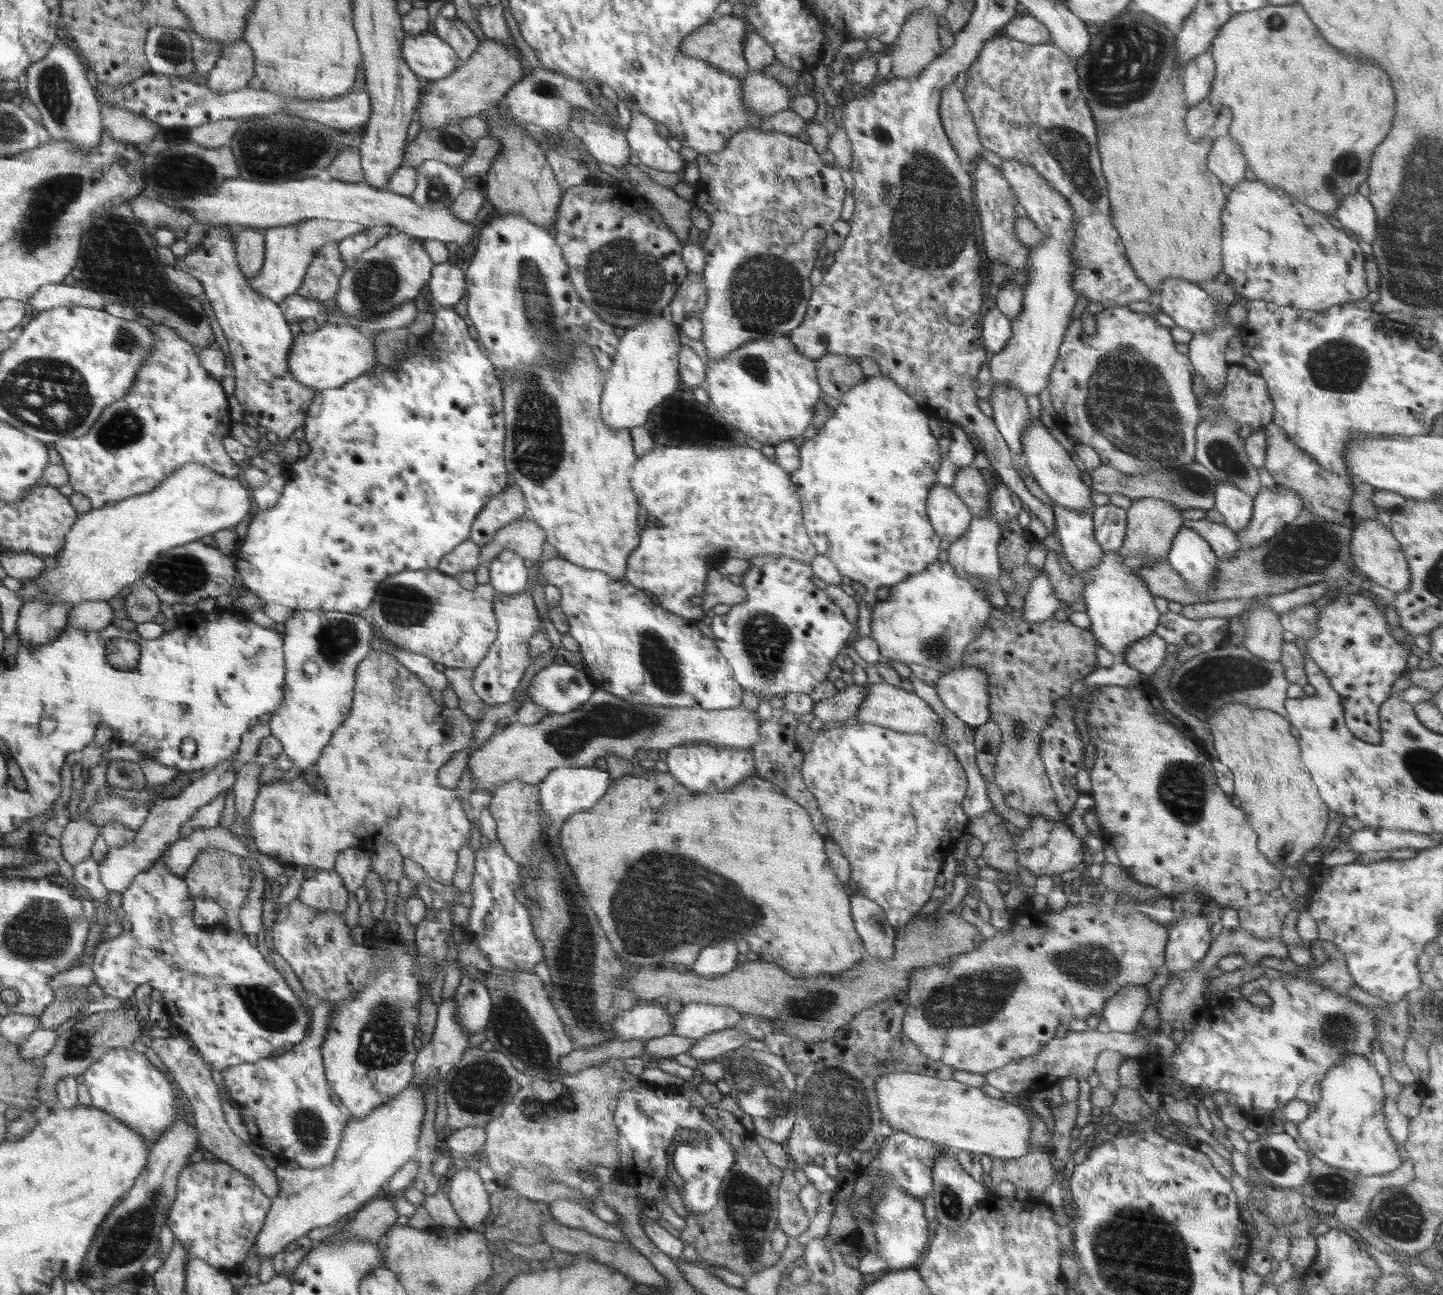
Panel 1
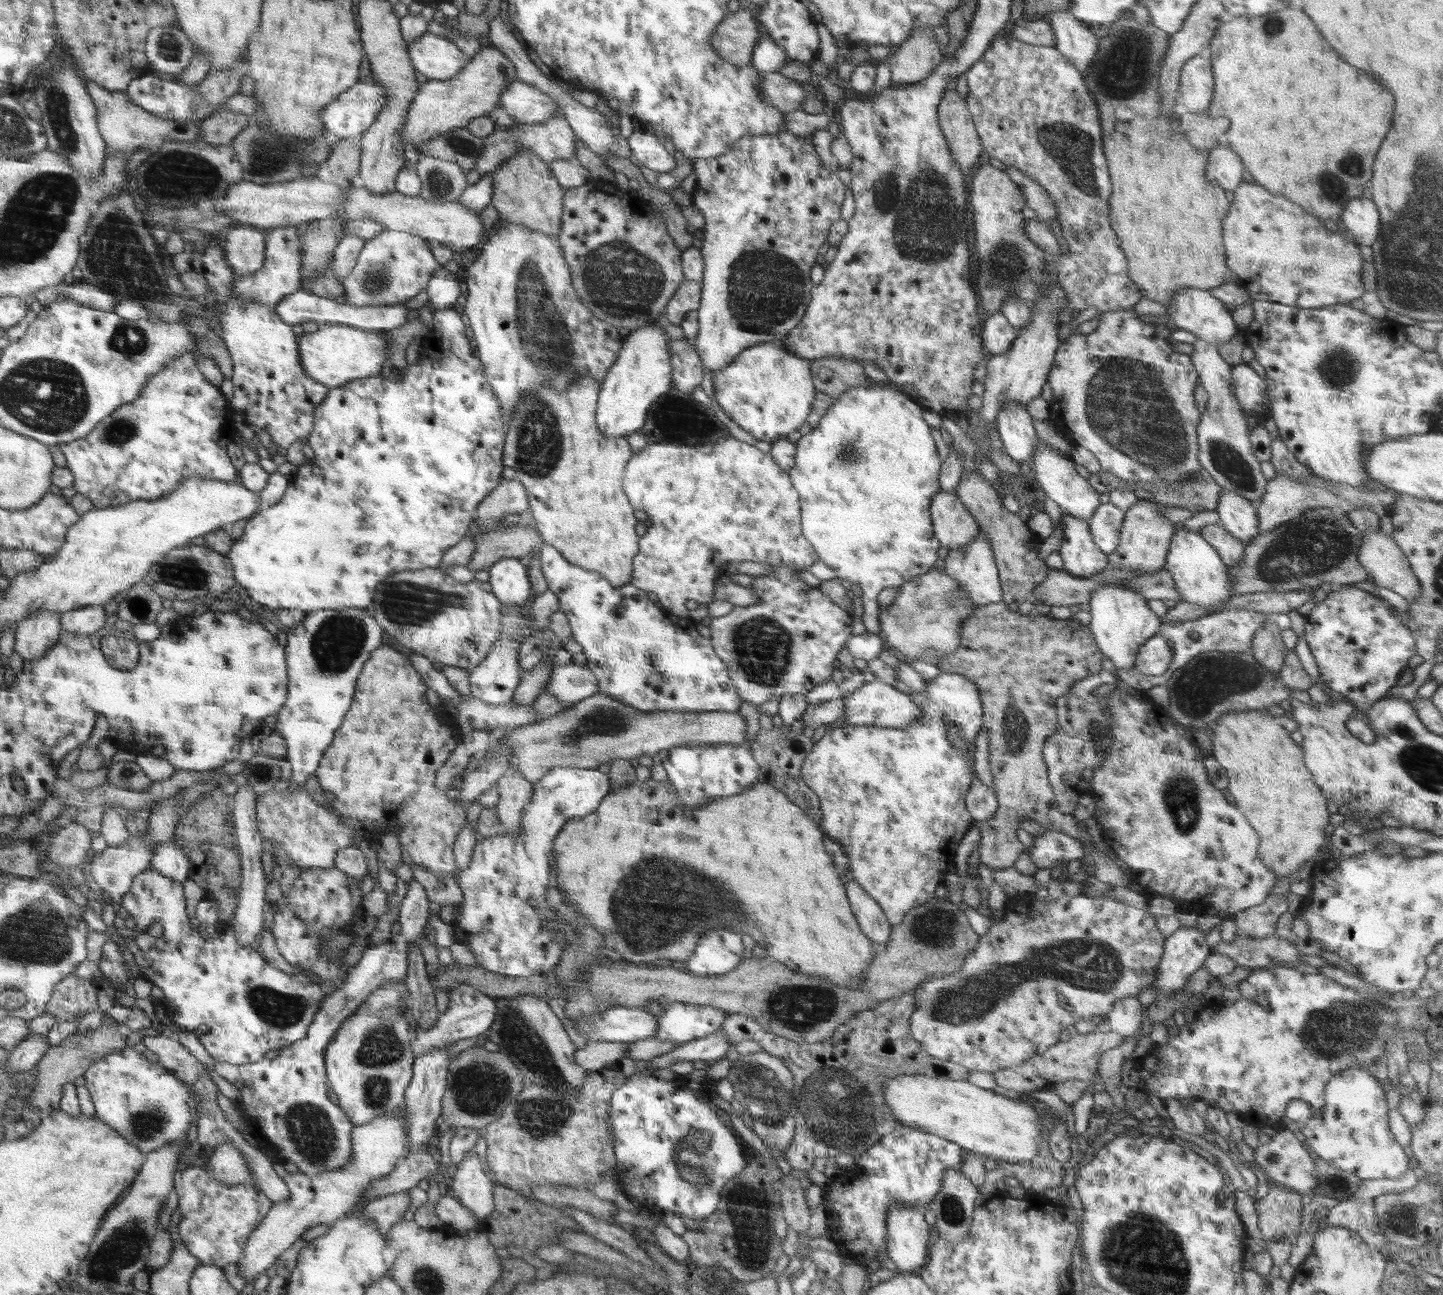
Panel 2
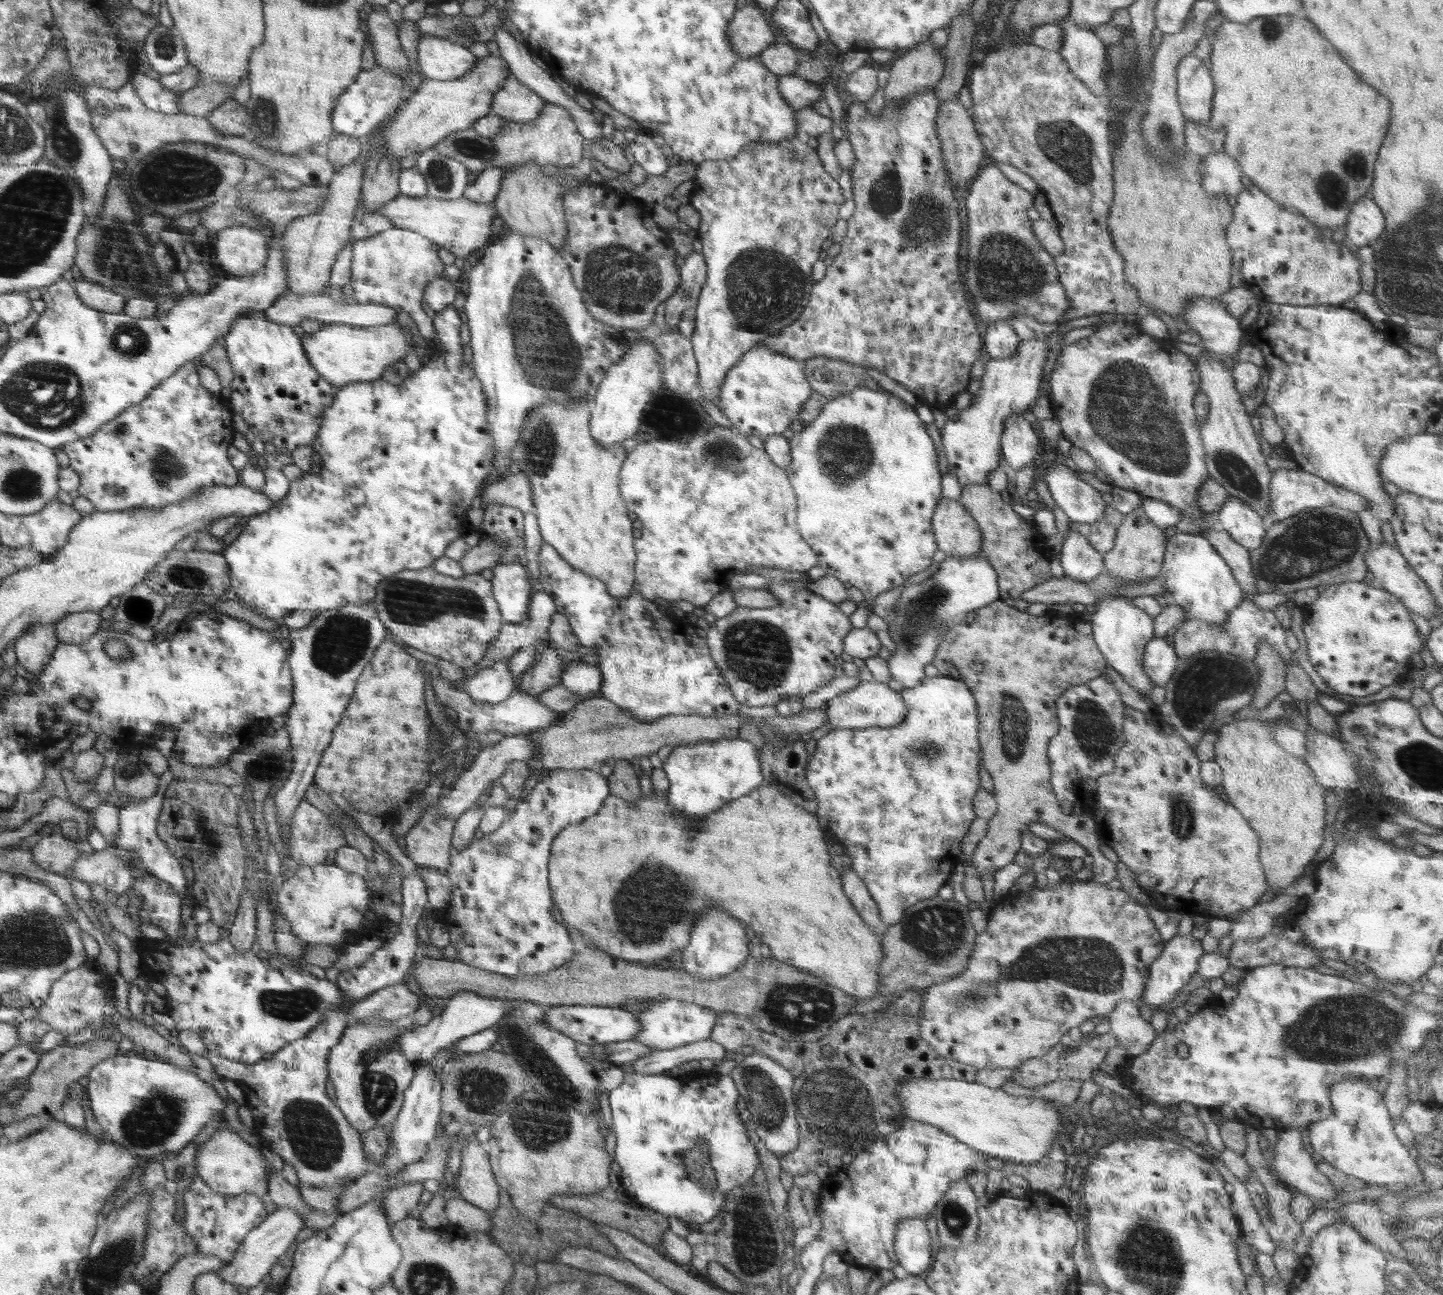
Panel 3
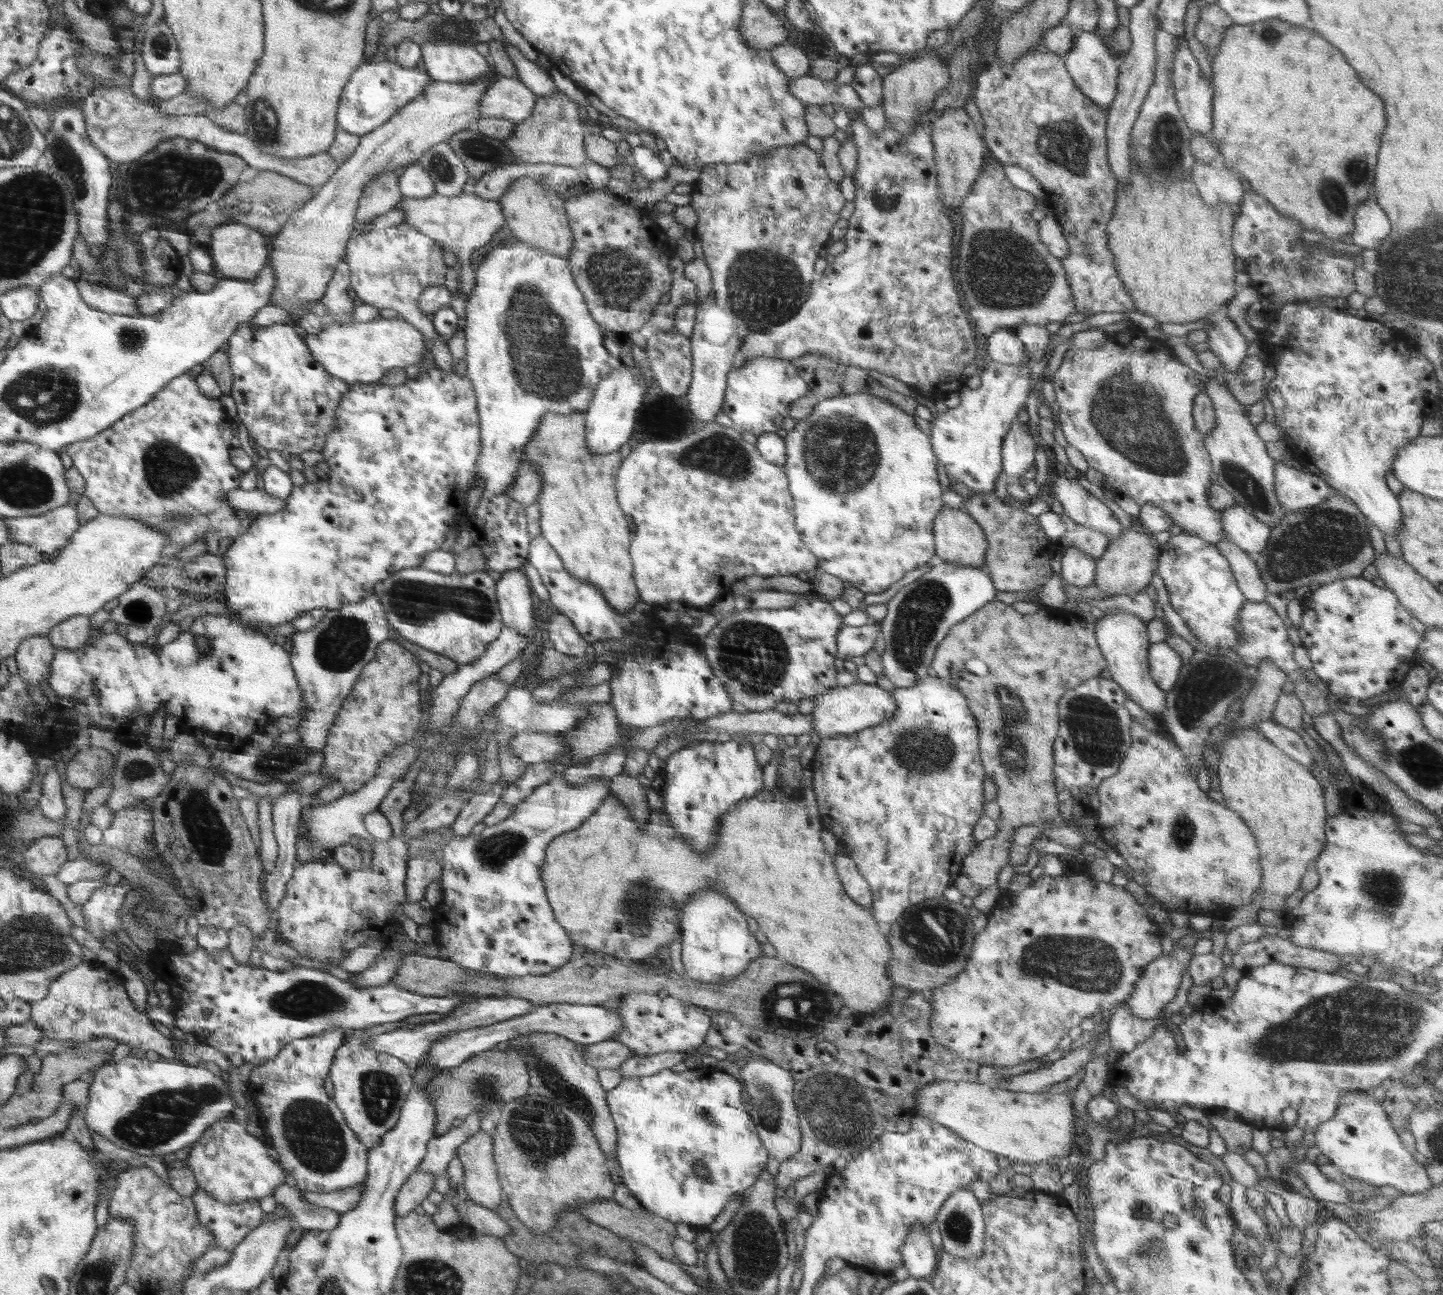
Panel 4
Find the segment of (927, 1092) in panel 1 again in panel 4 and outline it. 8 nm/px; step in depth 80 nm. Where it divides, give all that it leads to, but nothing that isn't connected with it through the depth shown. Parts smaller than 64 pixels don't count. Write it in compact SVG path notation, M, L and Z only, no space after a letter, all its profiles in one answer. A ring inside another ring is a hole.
M938 1081L937 1083L926 1084L922 1088L918 1088L917 1093L915 1094L915 1111L916 1115L925 1116L938 1124L943 1124L948 1127L950 1130L955 1132L960 1138L983 1148L984 1150L989 1150L990 1152L995 1152L997 1155L1002 1155L1003 1158L1010 1158L1012 1162L1020 1162L1024 1164L1039 1163L1042 1161L1050 1160L1052 1157L1061 1158L1071 1154L1071 1149L1073 1147L1078 1147L1077 1143L1074 1142L1074 1136L1076 1134L1076 1129L1074 1126L1074 1111L1072 1106L1072 1092L1065 1092L1065 1094L1054 1094L1052 1092L1038 1092L1032 1093L1029 1092L1014 1092L1010 1090L1000 1090L998 1088L992 1088L990 1086L985 1086L981 1083L970 1083L970 1082L953 1082L953 1081Z

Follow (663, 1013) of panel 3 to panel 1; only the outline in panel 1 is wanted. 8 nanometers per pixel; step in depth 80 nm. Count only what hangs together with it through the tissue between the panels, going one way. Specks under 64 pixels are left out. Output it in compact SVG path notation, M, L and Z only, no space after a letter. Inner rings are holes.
M686 1003L682 1009L674 1013L673 1034L700 1039L711 1032L718 1032L722 1029L733 1028L743 1017L743 1013L733 1008L716 1006L706 1003Z

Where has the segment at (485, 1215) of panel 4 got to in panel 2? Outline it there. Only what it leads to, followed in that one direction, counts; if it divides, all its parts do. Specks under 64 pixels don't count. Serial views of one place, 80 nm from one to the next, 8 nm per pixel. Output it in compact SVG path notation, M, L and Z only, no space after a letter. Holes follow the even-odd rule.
M441 1195L436 1207L434 1208L436 1216L442 1222L463 1231L476 1231L482 1229L482 1222L477 1220L473 1212L466 1208L458 1199Z

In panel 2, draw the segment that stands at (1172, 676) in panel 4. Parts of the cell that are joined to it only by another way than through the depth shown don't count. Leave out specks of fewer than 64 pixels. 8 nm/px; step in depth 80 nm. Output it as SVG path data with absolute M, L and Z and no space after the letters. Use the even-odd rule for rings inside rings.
M1154 635L1144 641L1136 653L1135 672L1148 674L1148 676L1160 676L1167 671L1172 662L1173 653L1168 646L1167 639L1162 635Z

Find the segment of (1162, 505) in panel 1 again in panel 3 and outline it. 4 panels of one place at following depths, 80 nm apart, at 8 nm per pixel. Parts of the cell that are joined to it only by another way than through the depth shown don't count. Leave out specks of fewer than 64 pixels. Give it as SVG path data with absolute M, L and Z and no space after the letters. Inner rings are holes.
M1138 507L1123 518L1117 528L1115 545L1103 555L1105 570L1109 575L1125 583L1140 583L1161 574L1166 543L1171 532L1158 528L1149 521L1144 509Z

